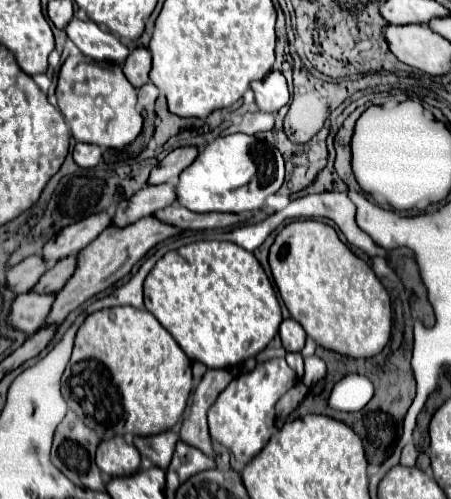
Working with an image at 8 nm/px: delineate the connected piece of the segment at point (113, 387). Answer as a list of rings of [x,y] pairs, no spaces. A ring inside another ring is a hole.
[[[111,307],[91,313],[75,335],[73,353],[61,377],[61,393],[69,409],[73,409],[75,415],[101,437],[125,433],[155,435],[171,429],[187,405],[191,387],[193,377],[189,357],[149,311],[133,307]]]

